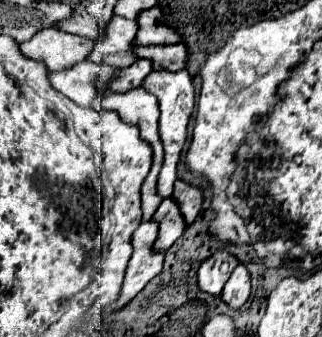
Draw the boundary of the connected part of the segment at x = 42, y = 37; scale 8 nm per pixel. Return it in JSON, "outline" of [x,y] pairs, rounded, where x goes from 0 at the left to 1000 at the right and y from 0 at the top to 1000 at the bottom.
{"outline":[[[143,83],[143,95],[118,95],[106,119],[68,125],[68,160],[99,178],[137,178],[155,214],[211,208],[230,190],[267,178],[292,148],[286,113],[255,113],[180,83]]]}

